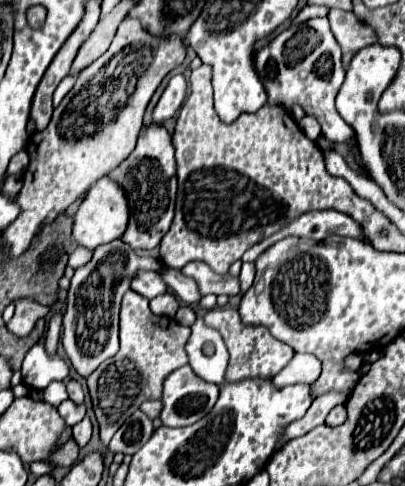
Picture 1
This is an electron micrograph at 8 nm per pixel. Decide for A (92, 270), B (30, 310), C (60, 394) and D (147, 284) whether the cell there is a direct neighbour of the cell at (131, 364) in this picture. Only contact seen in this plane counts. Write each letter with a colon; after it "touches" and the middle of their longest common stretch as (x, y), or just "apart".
A: touches (118, 335)
B: apart
C: apart
D: touches (139, 293)

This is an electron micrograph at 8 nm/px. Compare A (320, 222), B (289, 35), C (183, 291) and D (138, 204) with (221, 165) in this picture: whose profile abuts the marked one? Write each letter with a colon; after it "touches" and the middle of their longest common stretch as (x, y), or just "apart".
A: touches (277, 231)
B: touches (279, 105)
C: touches (172, 267)
D: touches (176, 189)

